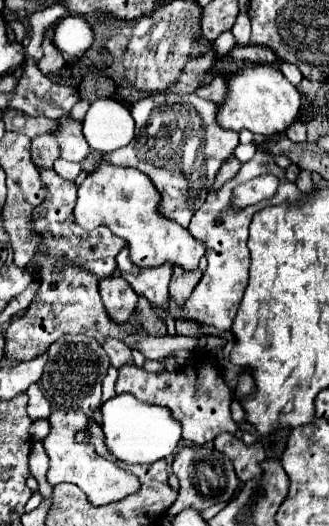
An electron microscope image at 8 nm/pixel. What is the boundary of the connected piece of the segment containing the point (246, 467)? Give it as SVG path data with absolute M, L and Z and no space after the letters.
M220 434L214 440L214 448L224 452L232 460L232 464L234 464L234 468L238 472L238 478L242 482L246 482L246 480L258 476L258 472L262 472L260 470L260 462L266 458L262 444L256 442L252 446L244 446L240 438L228 436L228 434Z

